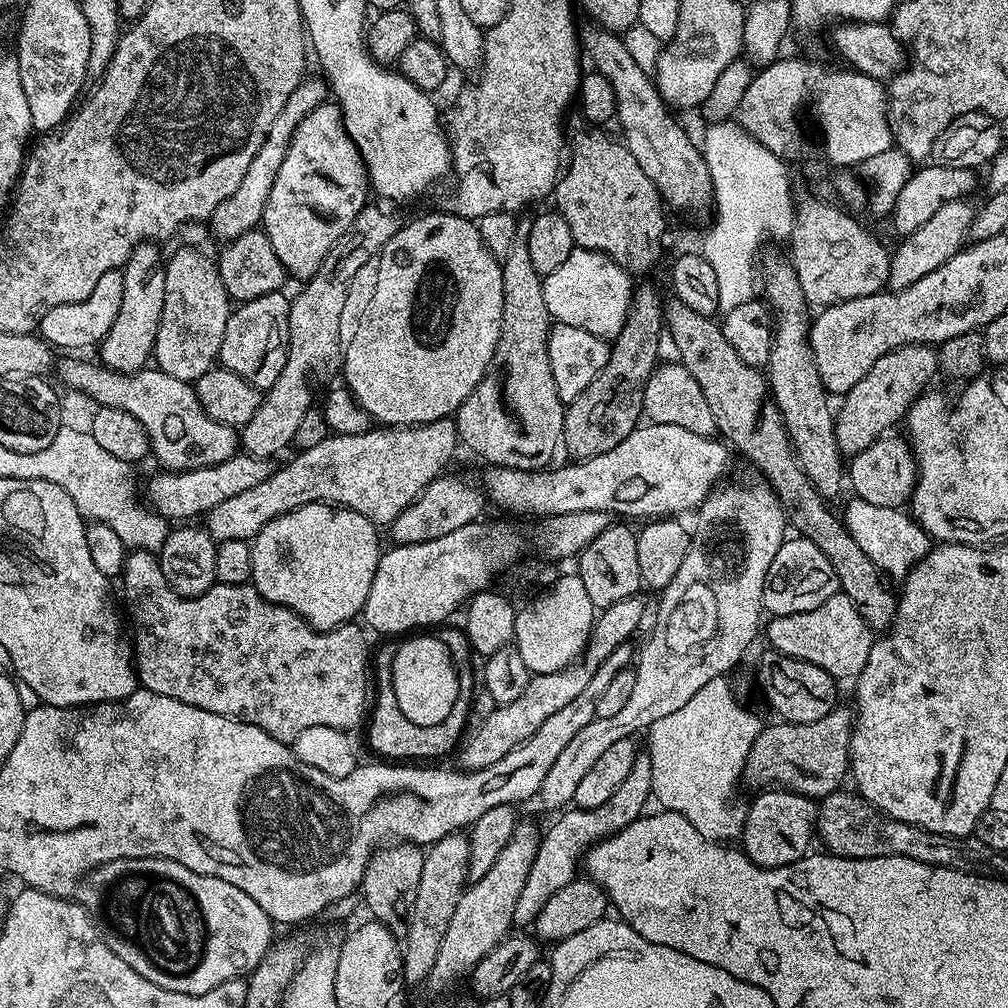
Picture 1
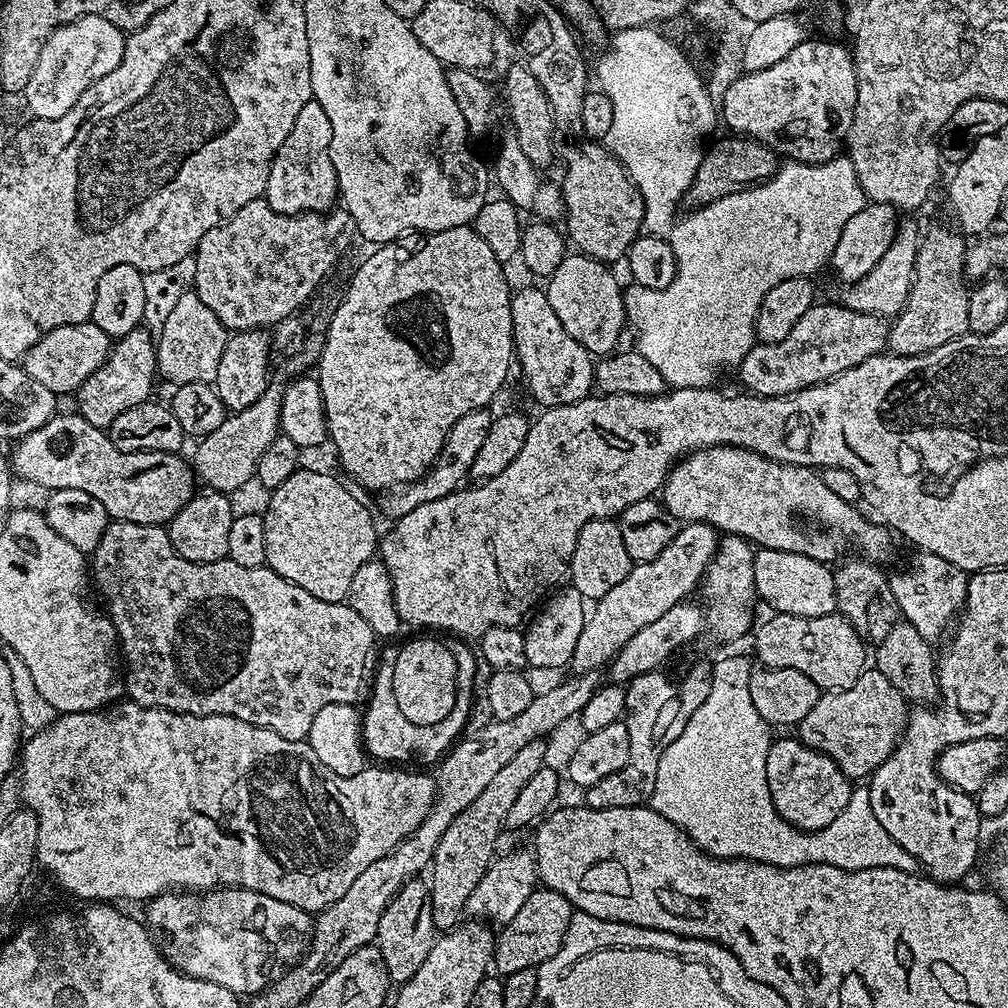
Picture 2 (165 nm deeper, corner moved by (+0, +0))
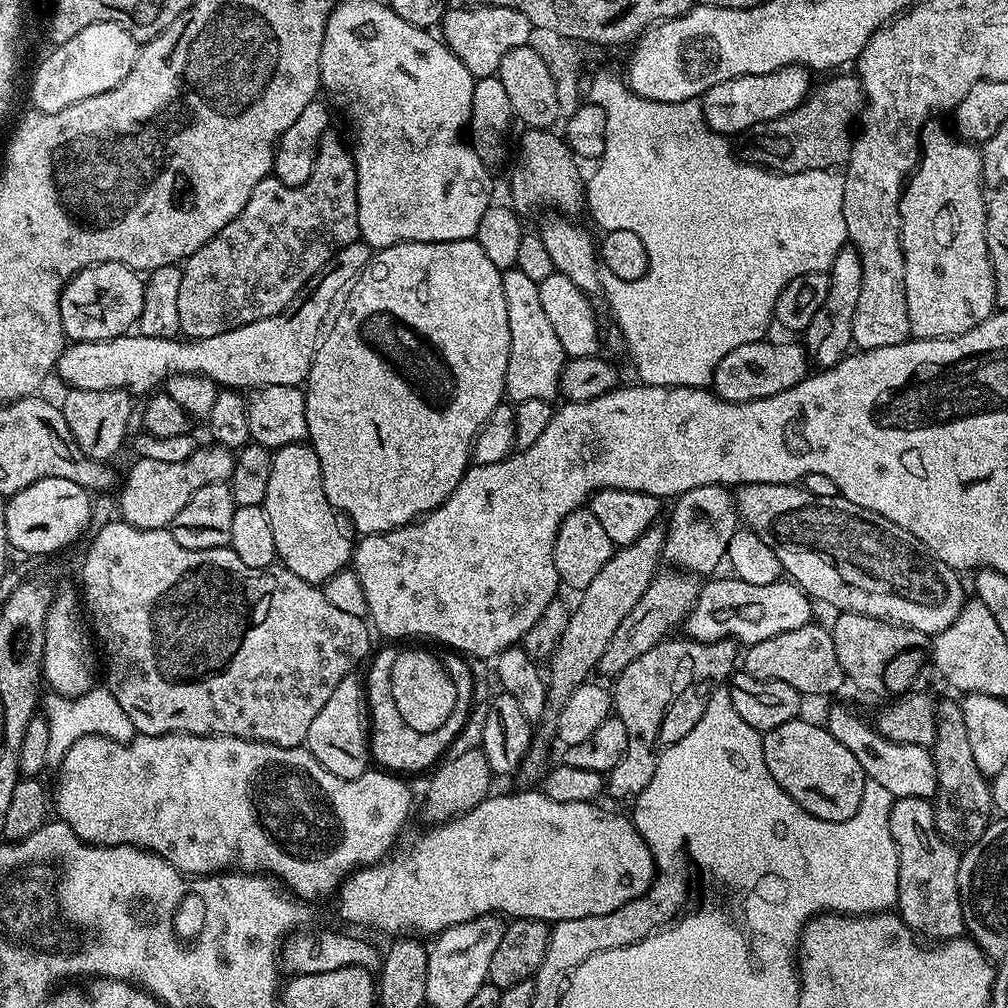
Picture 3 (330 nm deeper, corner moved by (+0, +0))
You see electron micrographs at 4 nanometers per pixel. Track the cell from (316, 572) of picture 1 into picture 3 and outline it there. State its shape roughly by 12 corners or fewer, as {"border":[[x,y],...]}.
{"border":[[311,443],[271,455],[262,507],[279,563],[323,585],[353,541]]}

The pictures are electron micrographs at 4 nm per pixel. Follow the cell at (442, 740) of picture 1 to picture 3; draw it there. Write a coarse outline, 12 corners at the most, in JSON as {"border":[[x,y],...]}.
{"border":[[393,649],[366,675],[371,759],[396,774],[431,769],[468,717],[469,661],[454,667],[456,705],[433,732],[405,728],[392,693]]}

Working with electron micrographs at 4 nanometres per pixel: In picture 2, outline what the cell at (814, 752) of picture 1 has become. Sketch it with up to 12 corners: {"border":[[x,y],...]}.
{"border":[[874,666],[798,725],[853,782],[903,737],[910,705]]}

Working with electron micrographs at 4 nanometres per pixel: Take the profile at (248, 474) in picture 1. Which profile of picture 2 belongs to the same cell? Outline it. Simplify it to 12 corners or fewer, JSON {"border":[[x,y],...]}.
{"border":[[79,414],[15,441],[10,468],[112,520],[167,525],[198,488],[183,455],[118,450]]}

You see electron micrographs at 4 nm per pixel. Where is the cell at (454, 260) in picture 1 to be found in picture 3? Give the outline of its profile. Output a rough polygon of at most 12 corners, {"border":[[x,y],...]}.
{"border":[[381,248],[304,394],[360,534],[427,516],[505,399],[501,269]]}

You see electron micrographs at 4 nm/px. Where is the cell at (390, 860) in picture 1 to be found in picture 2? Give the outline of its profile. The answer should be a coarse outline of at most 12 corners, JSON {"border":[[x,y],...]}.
{"border":[[408,880],[382,910],[374,944],[399,986],[438,930],[429,885]]}

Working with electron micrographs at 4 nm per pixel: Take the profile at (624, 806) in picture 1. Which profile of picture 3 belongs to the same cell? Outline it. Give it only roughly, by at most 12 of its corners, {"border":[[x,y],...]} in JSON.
{"border":[[737,641],[655,644],[615,677],[626,754],[607,773],[638,797],[738,664]]}

